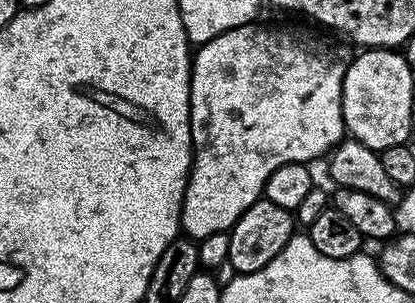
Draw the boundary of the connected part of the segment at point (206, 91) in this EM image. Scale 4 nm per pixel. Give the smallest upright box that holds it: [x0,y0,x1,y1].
[181,22,348,241]

